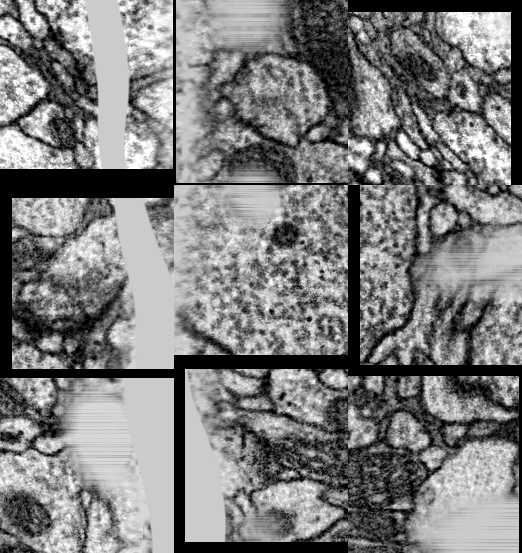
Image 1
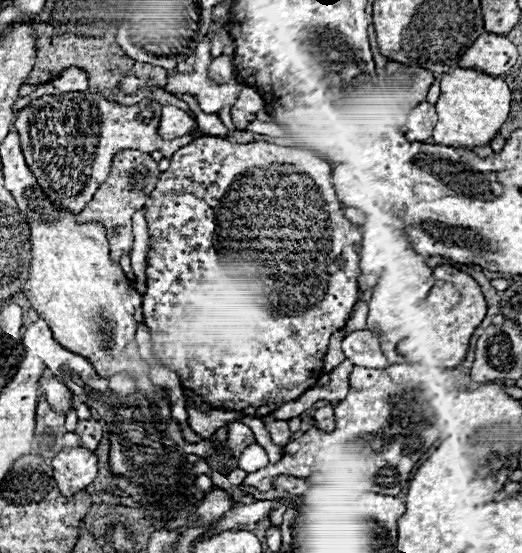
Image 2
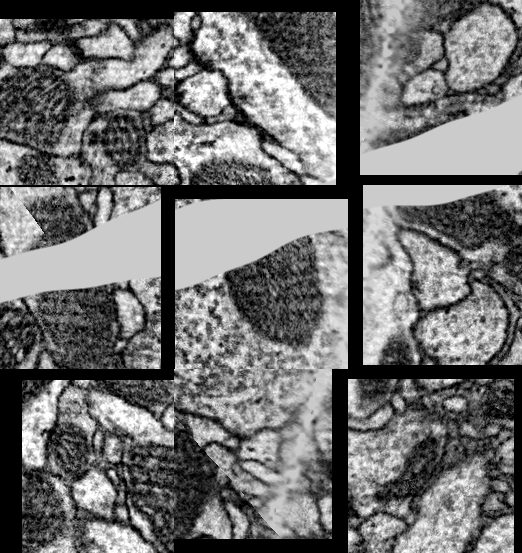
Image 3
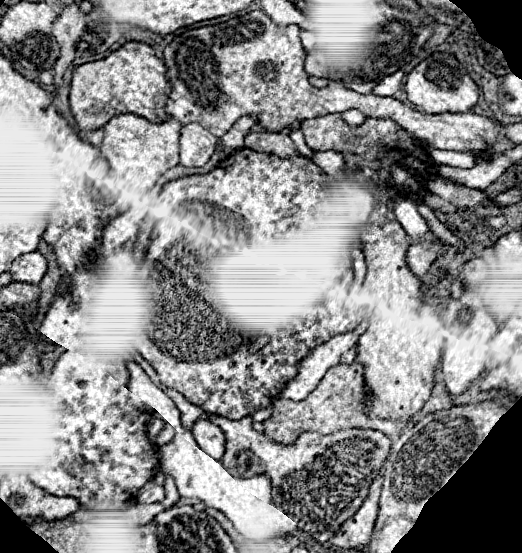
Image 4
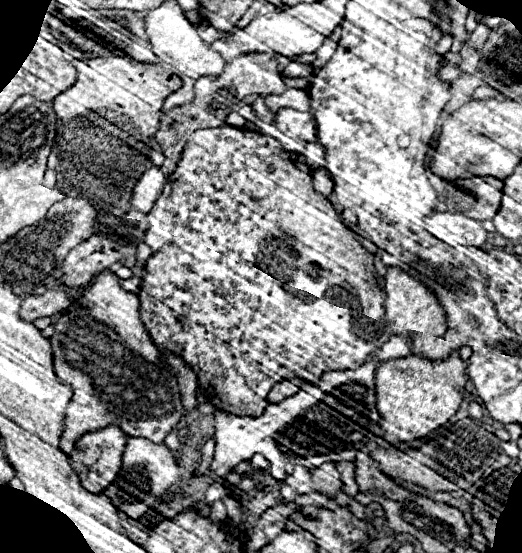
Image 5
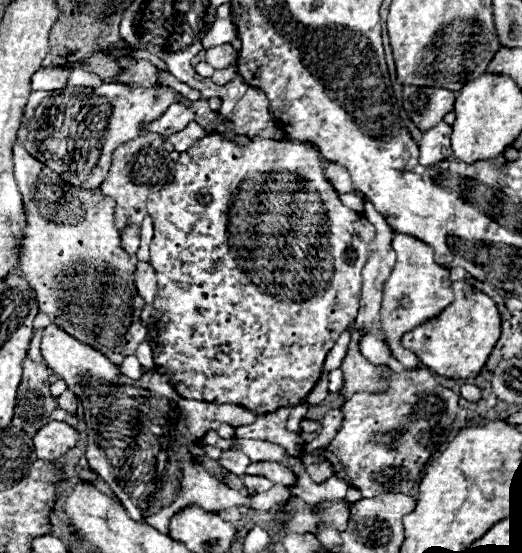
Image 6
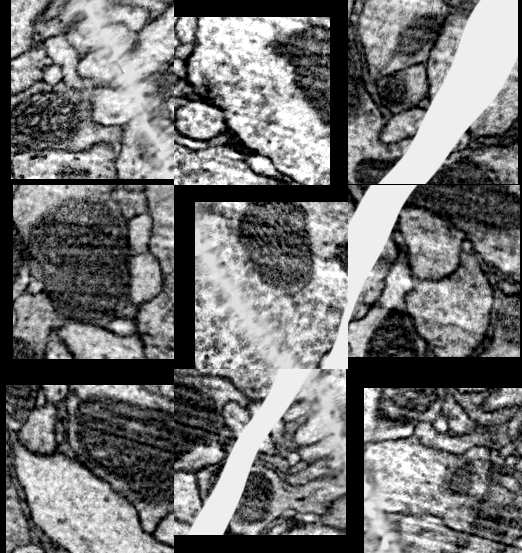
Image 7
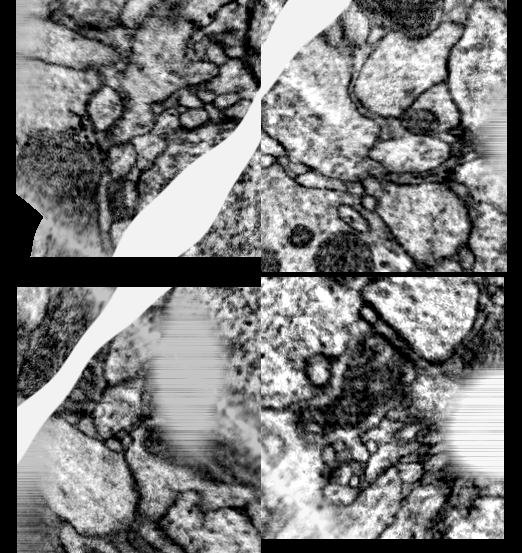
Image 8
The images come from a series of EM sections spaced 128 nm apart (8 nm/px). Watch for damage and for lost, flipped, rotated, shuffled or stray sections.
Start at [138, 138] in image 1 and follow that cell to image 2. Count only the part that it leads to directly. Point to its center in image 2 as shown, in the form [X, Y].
[422, 121]

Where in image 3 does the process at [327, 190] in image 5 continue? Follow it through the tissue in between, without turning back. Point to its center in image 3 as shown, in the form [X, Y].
[288, 159]

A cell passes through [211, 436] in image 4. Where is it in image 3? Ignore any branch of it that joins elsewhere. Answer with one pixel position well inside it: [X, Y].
[142, 97]

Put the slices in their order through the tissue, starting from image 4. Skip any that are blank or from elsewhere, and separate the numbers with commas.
4, 2, 6, 3, 7, 5, 8, 1

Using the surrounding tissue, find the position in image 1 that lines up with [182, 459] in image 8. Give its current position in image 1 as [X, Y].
[455, 355]

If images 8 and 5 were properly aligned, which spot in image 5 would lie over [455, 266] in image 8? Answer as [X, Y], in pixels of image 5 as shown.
[454, 350]

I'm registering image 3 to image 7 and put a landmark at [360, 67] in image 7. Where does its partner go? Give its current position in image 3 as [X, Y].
[371, 43]

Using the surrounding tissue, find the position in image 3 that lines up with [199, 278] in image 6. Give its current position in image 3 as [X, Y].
[197, 324]

